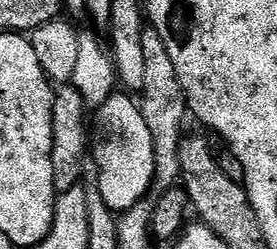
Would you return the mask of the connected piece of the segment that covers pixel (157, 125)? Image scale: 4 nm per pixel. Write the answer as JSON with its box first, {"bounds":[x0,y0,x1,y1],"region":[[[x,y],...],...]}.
{"bounds":[139,29,187,190],"region":[[[152,29],[142,35],[143,43],[143,89],[139,92],[139,106],[147,129],[151,129],[152,147],[156,151],[156,173],[154,182],[160,190],[174,186],[180,178],[178,145],[183,138],[181,122],[187,119],[185,94],[177,80],[175,65],[171,65],[171,53],[163,45],[163,37]]]}

